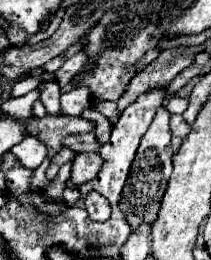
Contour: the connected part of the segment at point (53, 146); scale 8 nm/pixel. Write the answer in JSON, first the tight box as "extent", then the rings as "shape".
{"extent":[26,115,94,157],"shape":[[[46,115],[44,119],[32,119],[26,123],[26,133],[38,135],[46,147],[50,157],[54,157],[62,149],[62,141],[66,135],[78,135],[94,131],[94,123],[82,117],[68,117],[68,115]]]}

